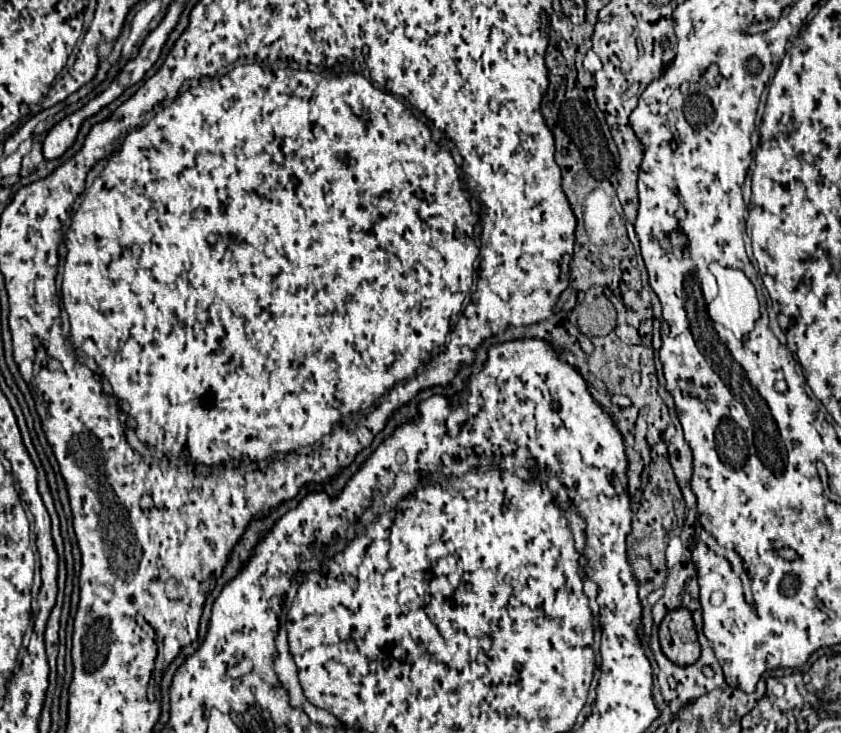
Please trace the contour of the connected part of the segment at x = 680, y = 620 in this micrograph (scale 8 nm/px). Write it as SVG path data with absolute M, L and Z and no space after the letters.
M684 607L670 611L660 625L660 645L672 663L684 667L700 657L700 643L696 637L692 613Z

